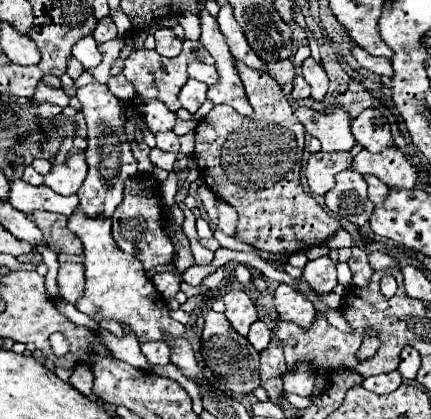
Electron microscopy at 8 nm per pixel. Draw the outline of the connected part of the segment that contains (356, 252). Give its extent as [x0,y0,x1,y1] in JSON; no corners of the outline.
[348,247,372,285]

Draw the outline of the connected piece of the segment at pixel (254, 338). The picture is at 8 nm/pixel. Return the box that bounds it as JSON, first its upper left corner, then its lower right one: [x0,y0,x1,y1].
[248,319,272,349]

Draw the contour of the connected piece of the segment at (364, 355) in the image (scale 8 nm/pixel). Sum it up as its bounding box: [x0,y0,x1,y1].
[358,331,378,359]

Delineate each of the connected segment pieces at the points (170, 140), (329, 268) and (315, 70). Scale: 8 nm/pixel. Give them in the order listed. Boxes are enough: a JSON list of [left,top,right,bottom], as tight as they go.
[[154,131,180,153],[302,257,338,293],[302,57,328,101]]

